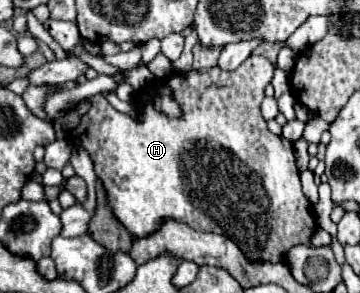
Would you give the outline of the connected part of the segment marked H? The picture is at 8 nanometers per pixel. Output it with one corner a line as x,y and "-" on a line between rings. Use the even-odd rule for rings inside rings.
252,55
248,57
238,69
234,69
234,73
222,73
222,69
218,67
212,67
212,69
206,69
202,73
196,73
196,71
188,71
188,73
178,73
178,75
172,75
172,77
166,77
162,79
162,85
154,85
154,89
146,91
144,93
144,107
140,109
138,117
130,117
130,115
124,115
120,111
116,111
104,95
94,95
90,97
90,111
86,113
86,117
82,117
82,123
70,131
70,143
84,143
86,141
86,151
90,153
92,161
94,161
94,171
96,171
96,177
104,183
106,187
106,193
108,193
108,201
110,201
110,207
114,211
114,215
118,217
118,221
122,221
122,225
126,225
126,229
132,233
132,237
136,239
142,239
142,237
150,237
152,233
156,233
162,223
166,219
174,219
174,221
180,221
180,223
186,223
188,227
196,229
196,231
202,231
202,233
218,233
218,235
224,235
224,237
230,237
240,249
242,253
246,255
246,259
250,261
260,261
260,263
280,263
280,261
286,261
286,253
294,247
294,245
310,245
310,239
312,239
312,233
316,231
316,219
314,215
310,213
310,201
304,197
302,193
302,185
300,185
300,173
296,169
296,163
294,163
294,147
288,139
284,139
282,135
274,135
268,131
266,127
266,121
264,117
260,115
260,103
264,99
264,89
266,85
272,81
272,75
274,75
274,65
264,59
264,57
258,57
258,55
-
156,95
170,95
174,97
180,107
184,109
184,115
180,119
168,119
166,115
154,111
154,97

